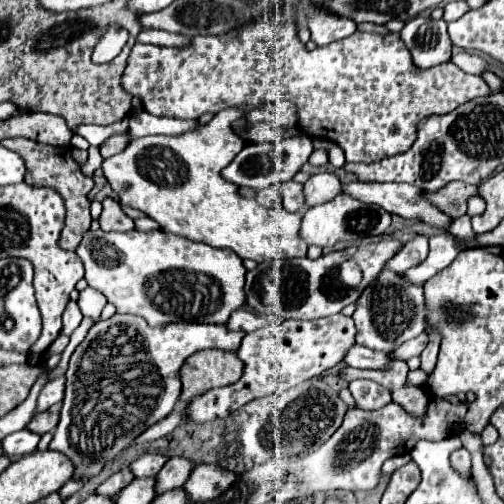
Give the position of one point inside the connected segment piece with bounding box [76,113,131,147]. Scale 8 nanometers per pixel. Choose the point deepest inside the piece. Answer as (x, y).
(95, 134)

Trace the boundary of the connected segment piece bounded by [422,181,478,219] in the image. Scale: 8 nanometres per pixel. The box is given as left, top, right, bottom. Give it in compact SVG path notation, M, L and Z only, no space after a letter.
M452 181L448 185L444 185L442 189L438 189L436 193L422 191L422 197L426 201L430 201L430 205L434 205L442 213L446 213L448 217L456 219L466 213L466 199L470 195L476 195L476 191L478 191L478 185L466 185L460 181Z

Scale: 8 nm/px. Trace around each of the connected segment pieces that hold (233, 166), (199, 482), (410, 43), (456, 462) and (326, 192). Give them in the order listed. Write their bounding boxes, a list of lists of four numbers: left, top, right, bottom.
[[222,137,314,189],[182,465,238,503],[398,15,452,69],[450,447,472,479],[302,173,340,213]]

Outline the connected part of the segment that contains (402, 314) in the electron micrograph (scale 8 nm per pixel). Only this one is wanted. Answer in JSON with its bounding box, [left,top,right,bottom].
[352,271,424,355]

